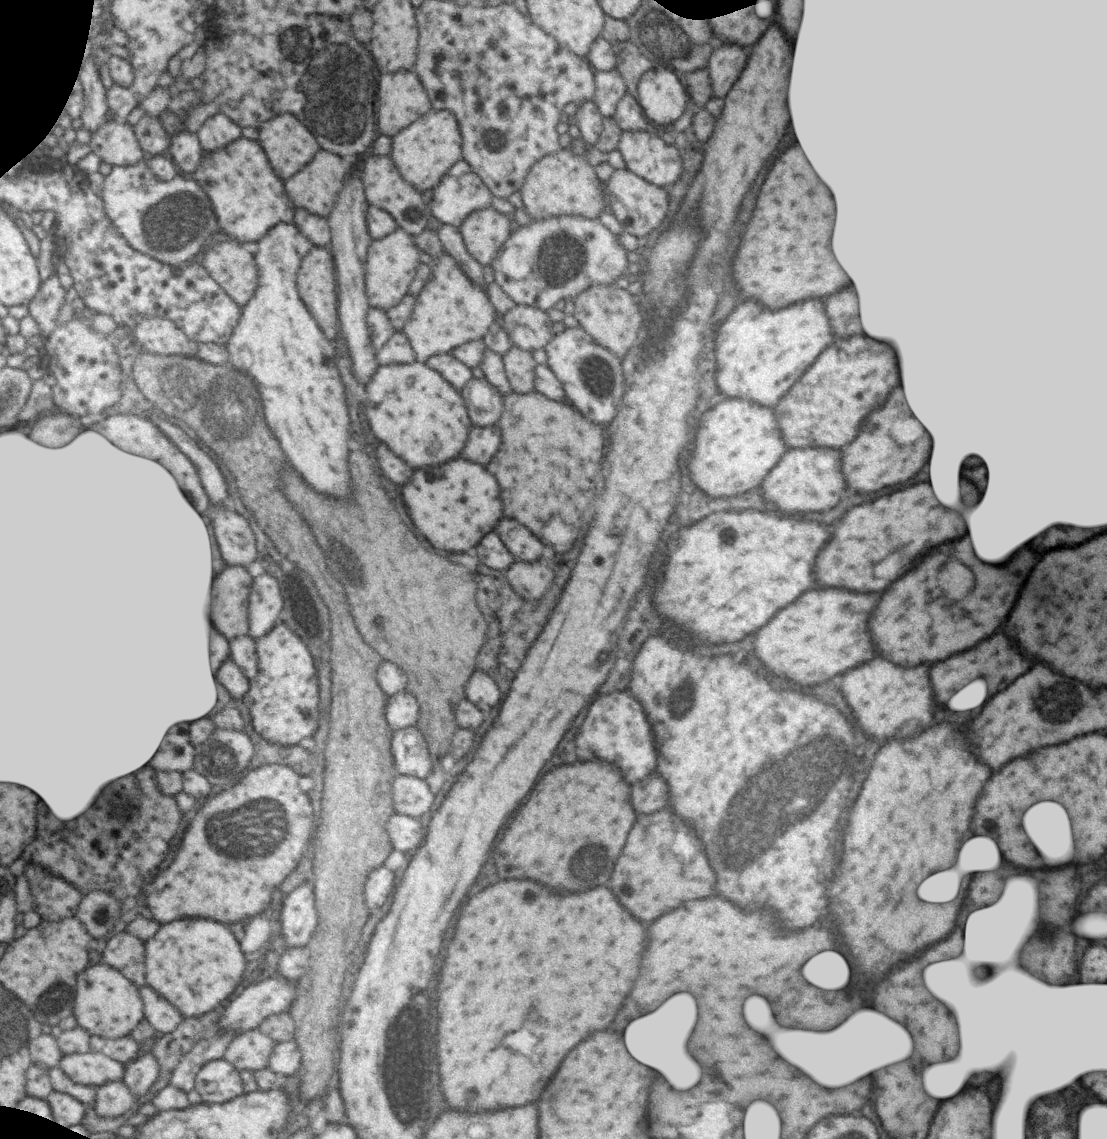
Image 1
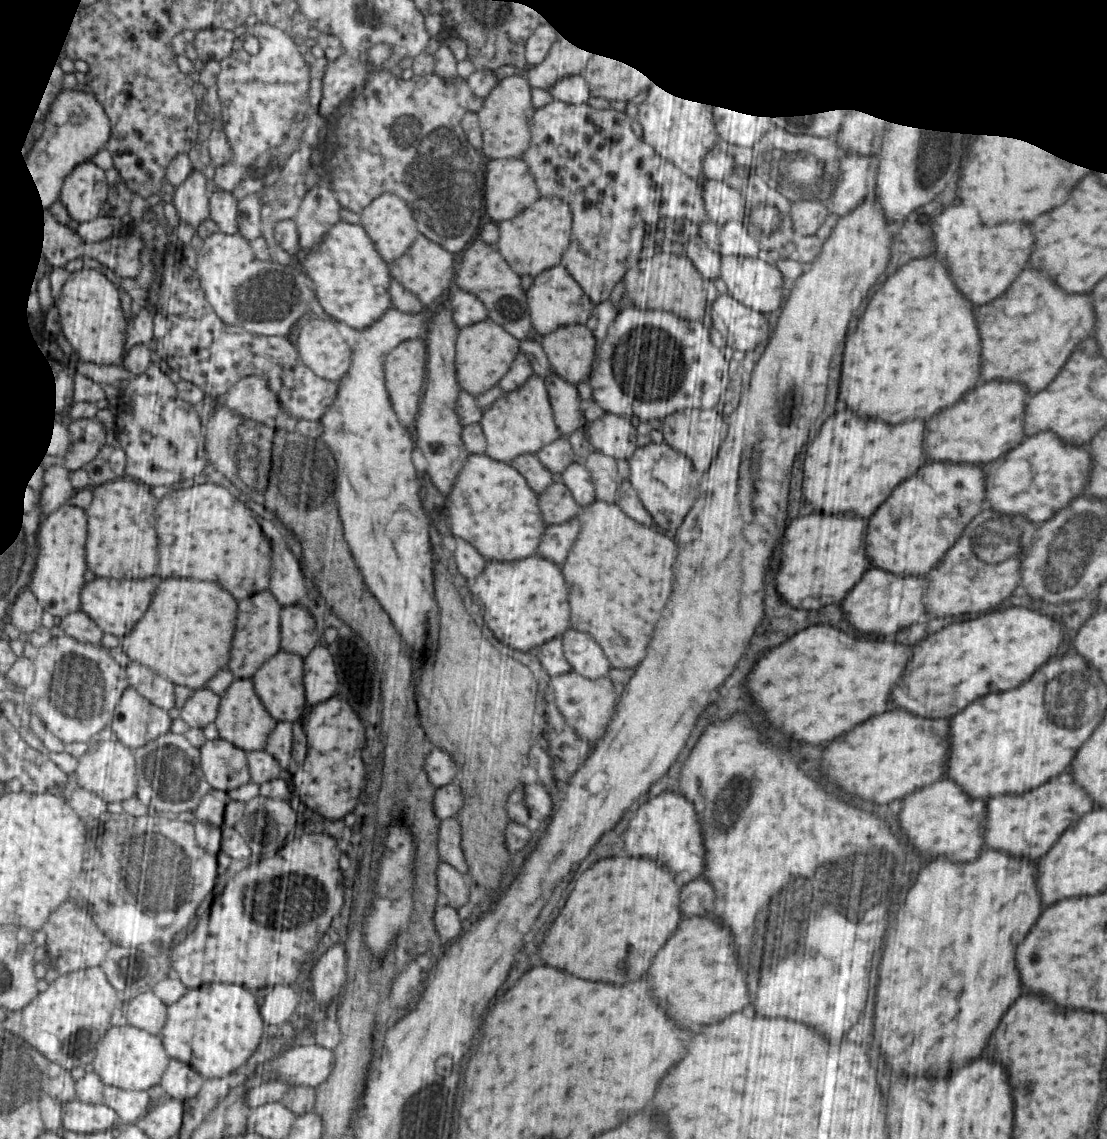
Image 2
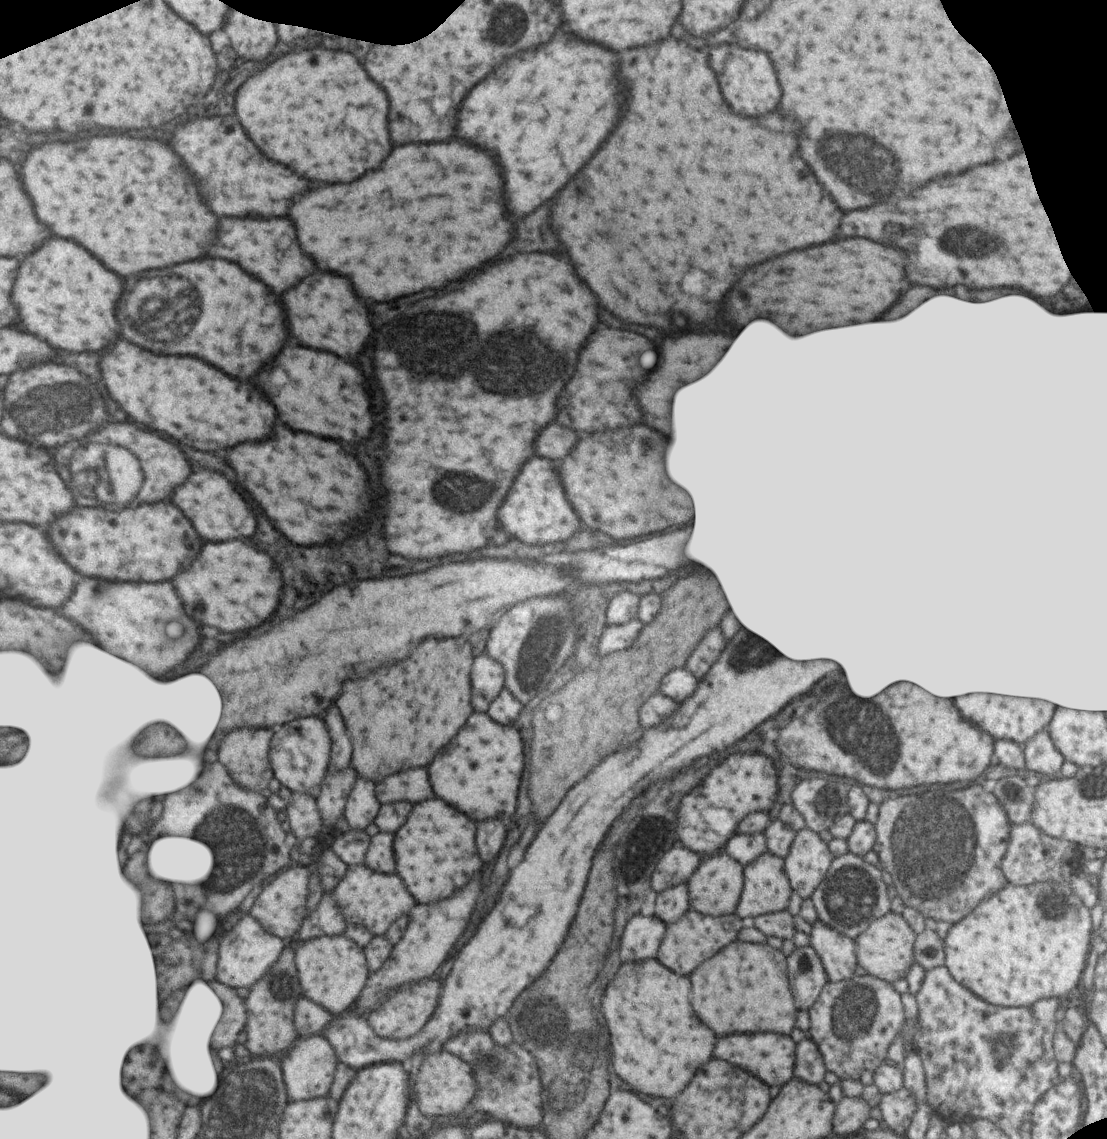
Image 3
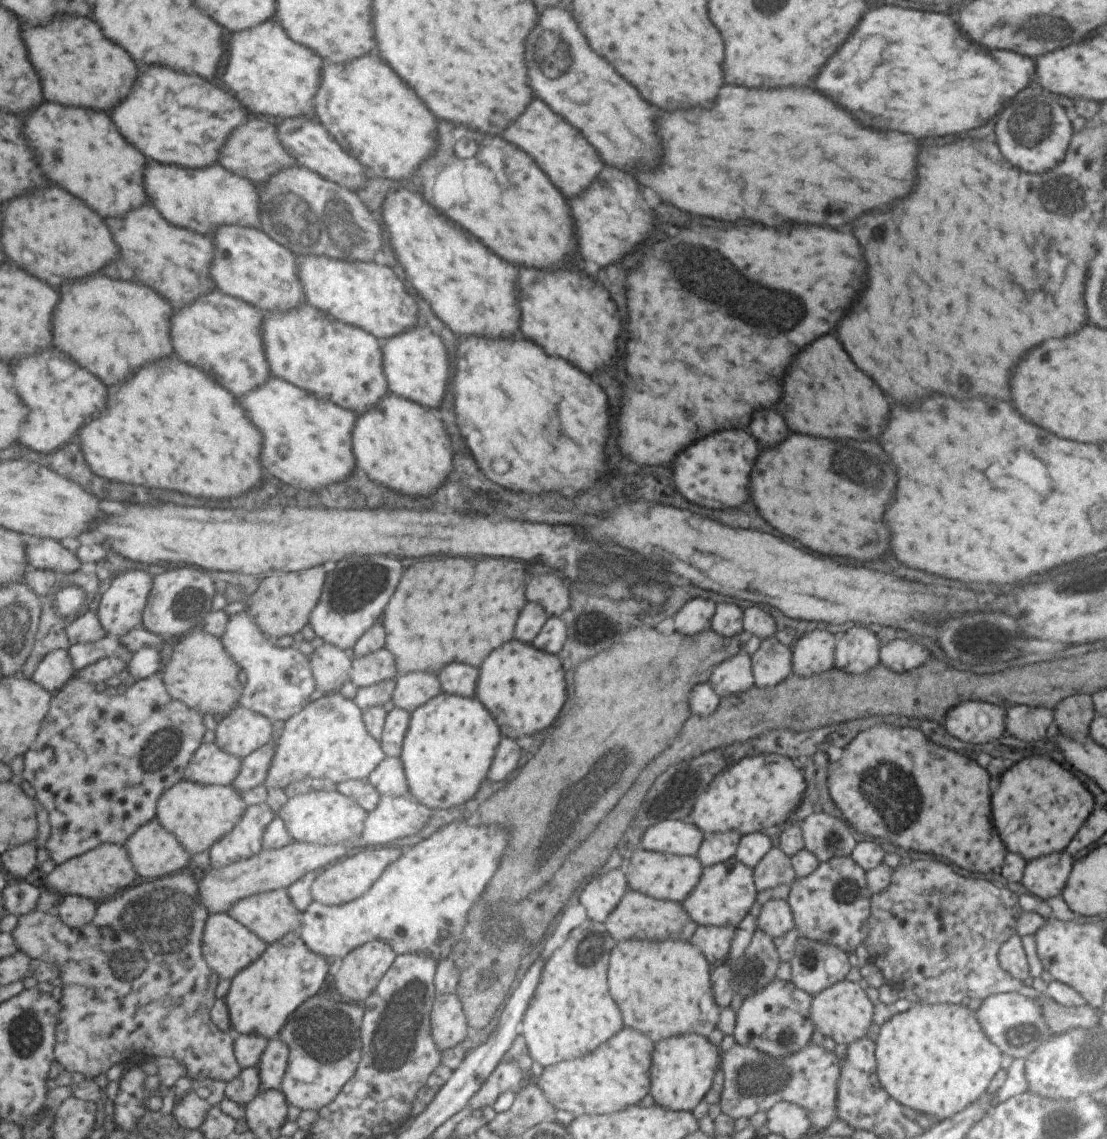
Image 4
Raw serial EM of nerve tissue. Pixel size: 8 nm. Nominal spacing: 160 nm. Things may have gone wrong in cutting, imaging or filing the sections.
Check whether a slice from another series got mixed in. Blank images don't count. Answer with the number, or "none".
none

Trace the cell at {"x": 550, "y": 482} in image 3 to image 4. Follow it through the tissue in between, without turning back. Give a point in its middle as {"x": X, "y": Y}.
{"x": 712, "y": 473}

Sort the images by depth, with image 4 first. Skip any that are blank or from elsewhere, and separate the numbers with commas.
4, 1, 2, 3

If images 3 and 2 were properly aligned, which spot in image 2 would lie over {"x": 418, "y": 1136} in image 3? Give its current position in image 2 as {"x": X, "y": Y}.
{"x": 313, "y": 296}

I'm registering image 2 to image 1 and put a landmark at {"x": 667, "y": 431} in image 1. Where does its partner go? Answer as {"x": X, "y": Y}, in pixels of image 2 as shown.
{"x": 733, "y": 552}

